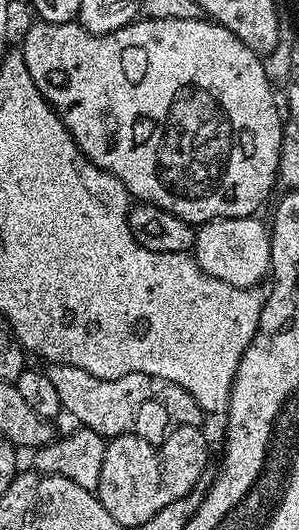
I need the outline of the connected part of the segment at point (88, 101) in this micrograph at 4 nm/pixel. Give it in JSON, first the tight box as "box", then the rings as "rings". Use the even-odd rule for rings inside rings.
{"box":[19,18,283,226],"rings":[[[138,18],[132,24],[123,26],[119,30],[98,34],[88,32],[77,22],[56,24],[37,20],[26,30],[25,37],[19,45],[19,51],[23,62],[27,62],[27,70],[35,86],[39,86],[39,94],[43,94],[45,101],[57,111],[59,118],[67,126],[67,130],[79,146],[79,150],[92,164],[119,178],[119,182],[123,182],[130,197],[146,204],[159,206],[183,218],[188,224],[200,226],[206,224],[208,220],[239,218],[260,213],[261,203],[275,192],[277,167],[281,157],[283,112],[279,107],[278,97],[277,100],[273,97],[274,85],[265,72],[262,57],[252,52],[244,42],[235,38],[235,34],[231,34],[231,30],[227,30],[223,25],[214,24],[208,18],[191,20]]]}

